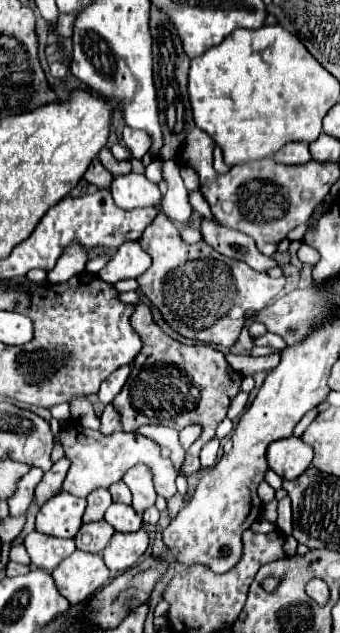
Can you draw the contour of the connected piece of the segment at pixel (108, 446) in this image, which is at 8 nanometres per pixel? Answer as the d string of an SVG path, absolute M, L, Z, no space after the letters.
M69 422L61 434L59 440L63 444L65 456L71 460L71 468L67 472L67 478L63 482L63 490L69 494L75 494L79 498L89 496L89 492L97 488L109 488L111 484L119 482L123 474L135 466L135 464L147 464L153 470L153 480L155 480L155 490L163 498L171 498L177 488L175 488L175 478L177 470L169 458L163 458L159 452L159 444L143 434L137 432L113 432L111 436L103 436L99 430L87 430L79 426L79 422Z

